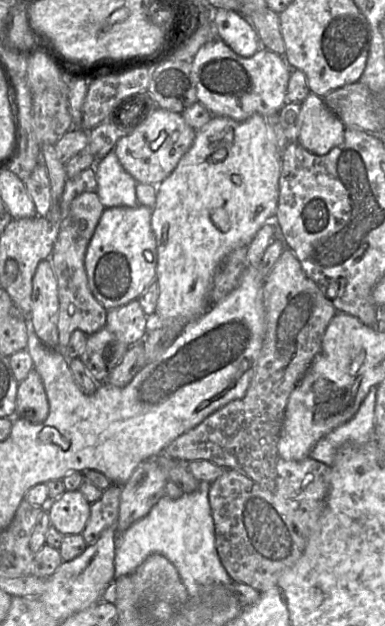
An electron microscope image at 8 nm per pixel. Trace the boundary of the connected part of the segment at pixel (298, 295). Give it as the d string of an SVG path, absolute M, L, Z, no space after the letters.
M290 248L282 251L264 279L263 301L266 333L246 394L177 437L163 453L185 463L207 460L224 469L237 470L262 489L274 491L278 441L288 399L319 352L324 333L337 310L322 289L305 274Z

